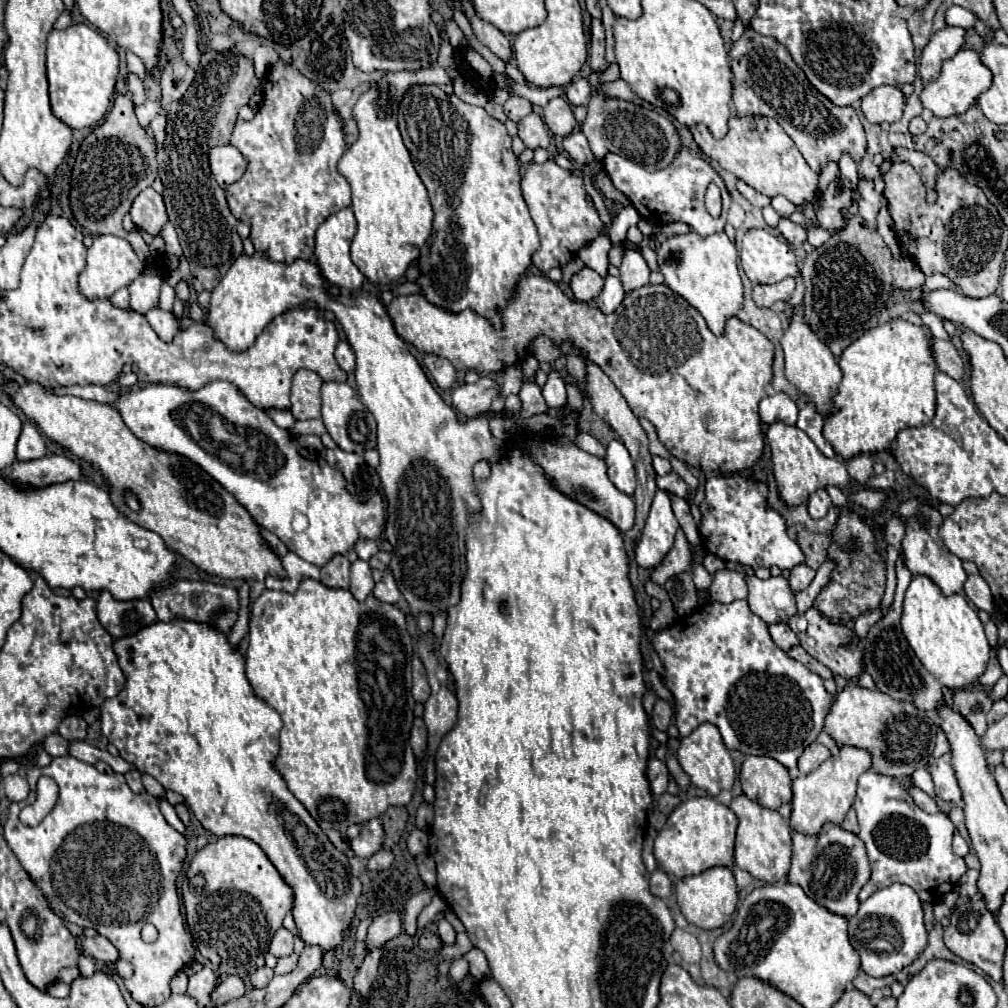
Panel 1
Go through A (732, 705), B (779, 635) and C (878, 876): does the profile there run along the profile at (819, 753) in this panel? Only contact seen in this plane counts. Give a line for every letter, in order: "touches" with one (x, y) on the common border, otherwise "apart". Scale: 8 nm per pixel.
A: touches (802, 752)
B: apart
C: apart

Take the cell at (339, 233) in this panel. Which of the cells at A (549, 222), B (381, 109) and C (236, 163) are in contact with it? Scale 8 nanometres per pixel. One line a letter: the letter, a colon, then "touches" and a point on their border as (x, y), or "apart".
A: apart
B: touches (352, 241)
C: apart

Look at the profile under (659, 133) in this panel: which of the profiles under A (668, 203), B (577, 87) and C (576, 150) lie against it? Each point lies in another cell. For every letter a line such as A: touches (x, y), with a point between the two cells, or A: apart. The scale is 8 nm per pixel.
A: touches (638, 163)
B: touches (590, 97)
C: touches (588, 142)

